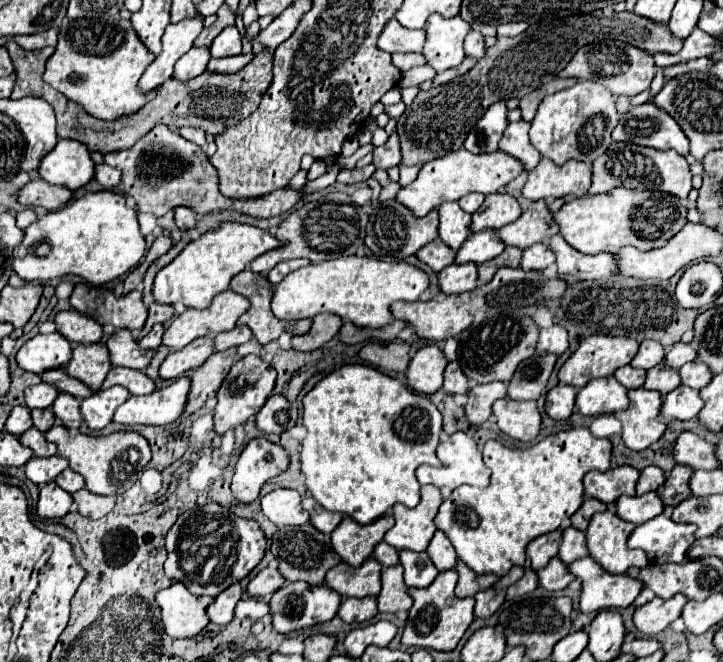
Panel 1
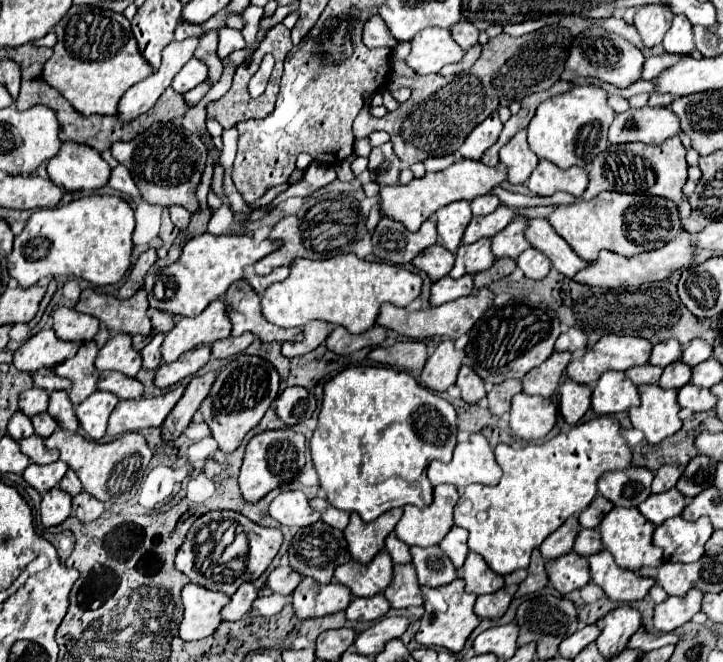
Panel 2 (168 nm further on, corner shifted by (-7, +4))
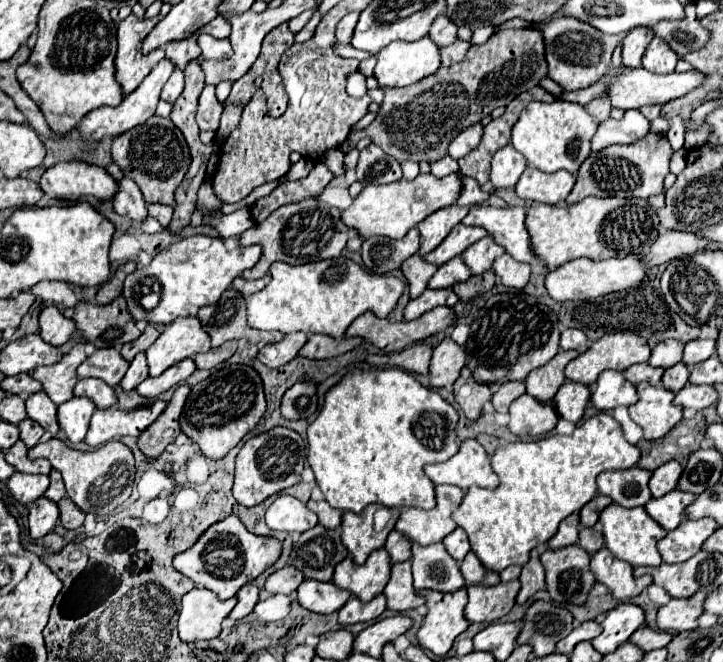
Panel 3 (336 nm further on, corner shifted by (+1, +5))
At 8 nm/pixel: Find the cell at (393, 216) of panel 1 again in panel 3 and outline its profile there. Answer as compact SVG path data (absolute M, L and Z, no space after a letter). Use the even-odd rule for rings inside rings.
M411 228L401 240L387 240L387 236L373 236L363 240L363 264L369 272L387 274L401 266L403 260L419 252L419 230Z

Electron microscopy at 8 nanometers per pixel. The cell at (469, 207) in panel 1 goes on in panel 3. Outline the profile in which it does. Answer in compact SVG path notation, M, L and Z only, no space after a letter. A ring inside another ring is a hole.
M473 206L469 214L463 218L463 224L469 226L483 226L497 244L505 246L507 254L515 256L519 262L537 264L543 262L539 256L535 256L529 234L525 226L525 208L493 208L493 206Z

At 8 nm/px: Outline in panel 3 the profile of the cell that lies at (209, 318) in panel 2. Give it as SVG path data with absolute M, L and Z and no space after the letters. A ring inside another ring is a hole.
M197 316L177 318L161 332L161 336L147 350L149 376L159 376L169 366L183 358L191 358L197 352L207 352L211 348L211 338L203 330Z

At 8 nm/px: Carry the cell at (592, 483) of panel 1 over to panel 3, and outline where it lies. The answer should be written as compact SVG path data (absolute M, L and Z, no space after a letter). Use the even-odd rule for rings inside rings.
M641 468L629 470L605 470L597 476L597 490L603 496L609 496L623 508L645 506L651 500L649 482L651 472Z

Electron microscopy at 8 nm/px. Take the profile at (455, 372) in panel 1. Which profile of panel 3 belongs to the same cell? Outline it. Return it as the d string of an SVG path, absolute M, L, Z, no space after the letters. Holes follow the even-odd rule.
M463 368L459 380L453 386L455 386L455 400L465 412L465 416L469 420L477 420L481 414L481 406L493 396L493 390L487 384L475 382L469 368Z

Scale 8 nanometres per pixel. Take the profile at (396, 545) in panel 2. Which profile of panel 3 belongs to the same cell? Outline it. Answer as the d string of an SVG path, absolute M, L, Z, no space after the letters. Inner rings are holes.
M393 530L389 536L387 536L387 542L385 542L385 550L389 552L391 556L391 562L405 562L411 558L411 542L397 530Z

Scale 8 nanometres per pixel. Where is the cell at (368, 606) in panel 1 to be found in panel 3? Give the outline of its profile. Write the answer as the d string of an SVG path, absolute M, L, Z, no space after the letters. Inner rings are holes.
M383 594L375 596L371 602L361 602L359 598L351 596L347 600L347 604L339 610L339 622L343 626L355 624L355 622L369 622L369 620L379 618L383 610L385 610L385 596Z

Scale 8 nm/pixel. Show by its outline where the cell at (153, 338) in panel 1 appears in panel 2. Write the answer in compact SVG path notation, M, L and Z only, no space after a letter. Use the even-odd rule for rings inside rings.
M163 335L153 337L153 341L141 351L141 357L143 357L143 369L155 371L155 369L161 365L161 343L163 343Z

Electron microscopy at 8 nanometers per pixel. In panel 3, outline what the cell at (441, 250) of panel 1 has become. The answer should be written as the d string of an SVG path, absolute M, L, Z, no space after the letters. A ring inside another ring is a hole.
M415 254L411 258L407 258L401 264L401 270L409 282L411 288L411 298L417 298L421 292L427 290L427 282L429 278L437 272L435 264L427 264L427 260L423 260L421 254Z

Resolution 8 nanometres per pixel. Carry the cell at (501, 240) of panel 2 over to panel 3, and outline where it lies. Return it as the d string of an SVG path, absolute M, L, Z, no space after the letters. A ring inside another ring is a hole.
M485 236L463 252L463 260L471 268L471 274L483 274L485 270L491 268L495 258L499 258L503 254L505 254L503 248L499 248L499 244L495 244L495 240L491 240L491 236Z

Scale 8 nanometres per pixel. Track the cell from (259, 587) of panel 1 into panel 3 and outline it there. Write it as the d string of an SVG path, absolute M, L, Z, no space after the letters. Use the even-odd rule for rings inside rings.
M285 566L267 578L265 590L269 594L291 594L297 590L301 582L303 582L303 574L295 566Z

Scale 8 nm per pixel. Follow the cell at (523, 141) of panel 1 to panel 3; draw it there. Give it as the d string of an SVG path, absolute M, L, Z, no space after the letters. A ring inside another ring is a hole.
M511 144L503 146L499 152L495 152L491 162L491 182L495 188L507 188L515 186L519 176L523 174L527 166L527 160L521 152L511 148Z

